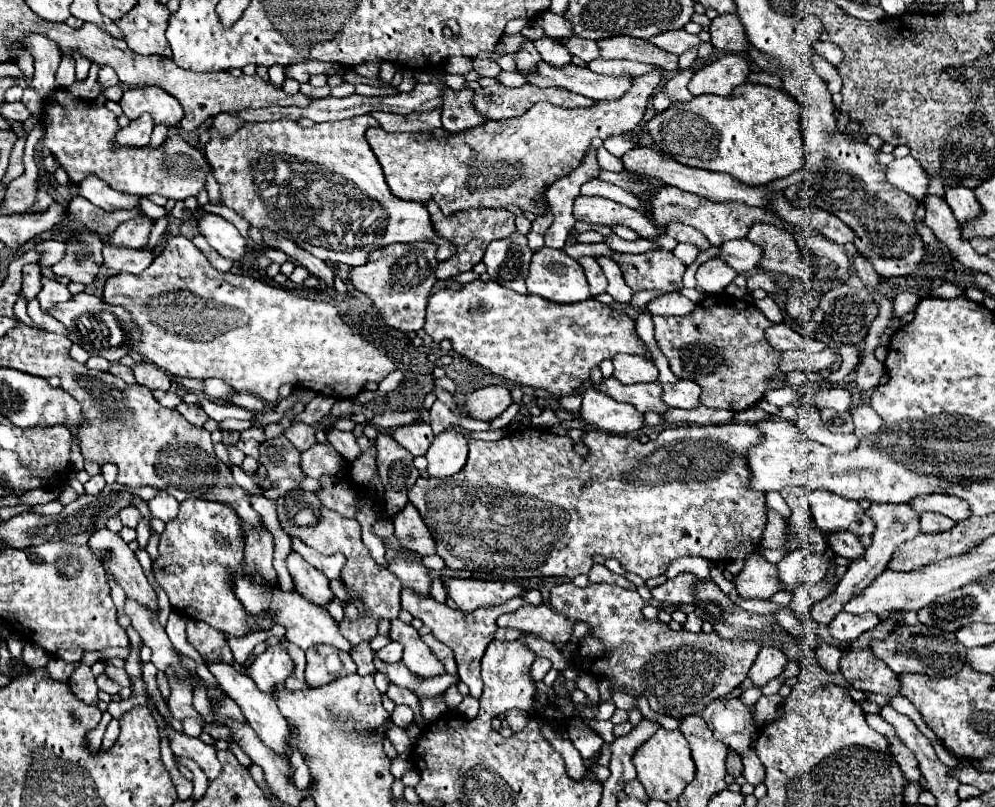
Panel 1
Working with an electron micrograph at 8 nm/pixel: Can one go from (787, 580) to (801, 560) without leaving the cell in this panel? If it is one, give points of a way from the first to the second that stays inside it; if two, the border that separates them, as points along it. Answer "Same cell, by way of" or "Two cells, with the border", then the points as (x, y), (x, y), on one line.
Same cell, by way of (792, 570)

